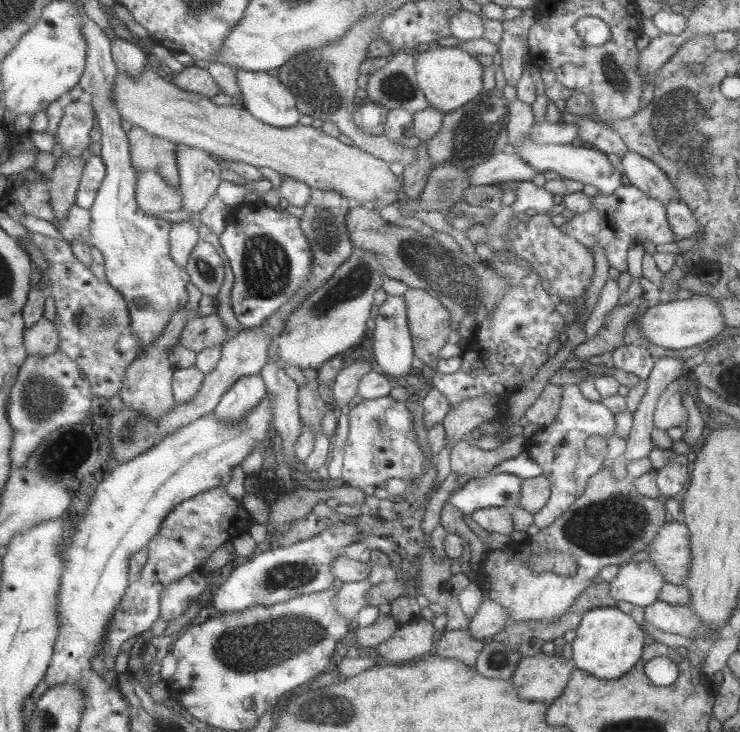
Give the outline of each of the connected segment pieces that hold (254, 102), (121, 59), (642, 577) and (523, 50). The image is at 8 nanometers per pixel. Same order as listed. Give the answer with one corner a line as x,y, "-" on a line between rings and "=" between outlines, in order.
232,67
238,71
244,100
250,112
278,128
300,124
303,114
298,110
298,98
277,72
256,72
=
114,36
113,42
115,61
119,71
130,73
132,77
142,77
148,62
148,54
143,45
135,39
127,40
117,36
=
630,561
619,567
619,571
615,578
609,582
610,596
616,600
624,600
638,606
645,607
658,600
658,593
664,587
664,576
659,572
658,568
648,561
=
528,7
524,9
522,15
514,19
503,20
504,32
499,46
501,66
506,84
515,88
524,73
523,58
529,52
528,34
530,26
536,20
537,13
536,7

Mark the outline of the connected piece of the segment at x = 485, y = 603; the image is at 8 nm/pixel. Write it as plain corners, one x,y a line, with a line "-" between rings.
484,598
478,612
471,618
467,630
476,640
483,640
487,636
498,634
509,622
510,614
506,608
490,598

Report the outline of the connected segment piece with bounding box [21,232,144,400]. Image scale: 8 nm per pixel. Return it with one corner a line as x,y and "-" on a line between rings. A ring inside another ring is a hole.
34,232
21,240
34,242
50,262
51,272
46,273
50,280
47,291
55,299
58,309
54,322
62,337
61,350
85,369
95,394
110,400
122,392
130,365
144,351
142,337
136,336
134,331
129,300
108,277
106,281
98,278
92,268
78,258
68,240

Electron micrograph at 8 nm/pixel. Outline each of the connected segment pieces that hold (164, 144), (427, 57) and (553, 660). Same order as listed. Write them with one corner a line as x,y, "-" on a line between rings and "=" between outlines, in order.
142,126
132,127
129,136
133,146
133,163
138,173
156,170
166,176
168,185
183,189
178,166
178,143
150,134
=
438,45
432,50
422,53
415,53
416,80
418,86
430,107
438,109
443,113
460,109
470,100
479,96
482,87
482,67
483,65
476,59
476,55
464,51
460,47
444,47
=
540,652
536,656
521,657
521,662
518,664
510,682
514,683
518,697
522,701
544,702
549,706
563,695
563,691
575,669
574,662
565,660
564,656
558,657
554,654

